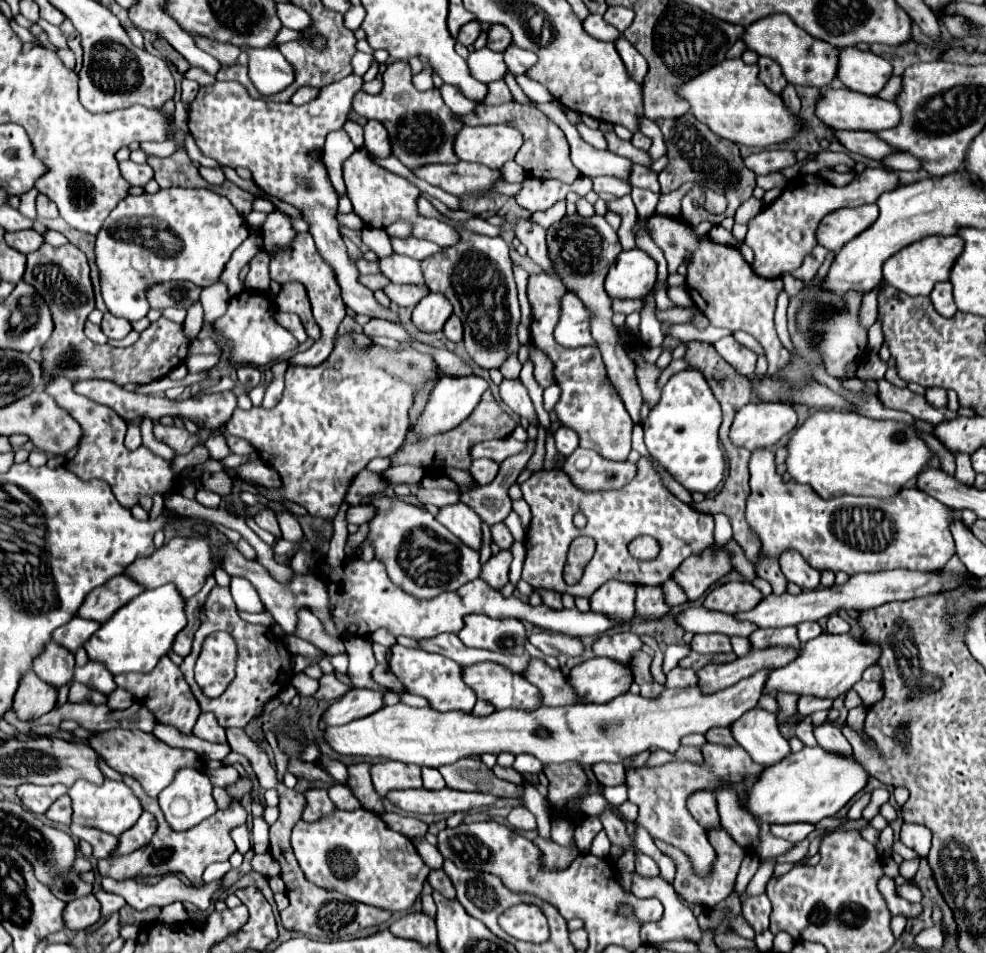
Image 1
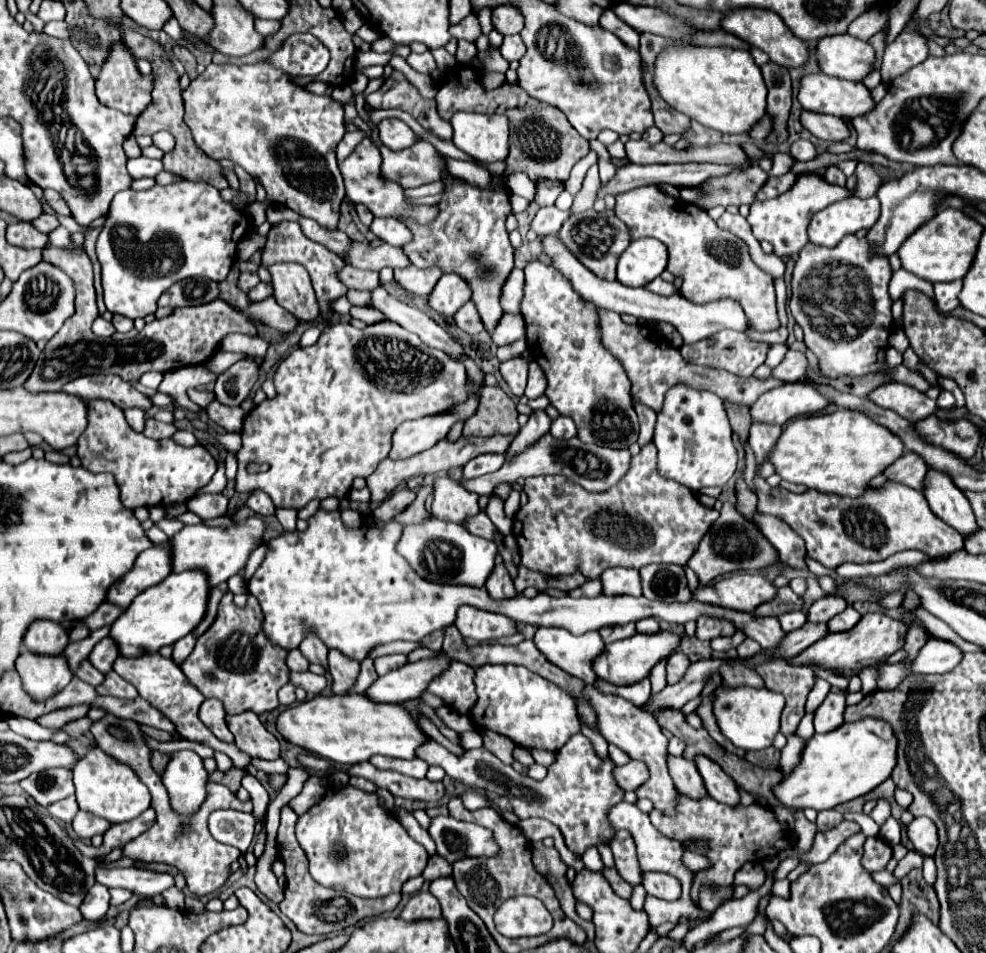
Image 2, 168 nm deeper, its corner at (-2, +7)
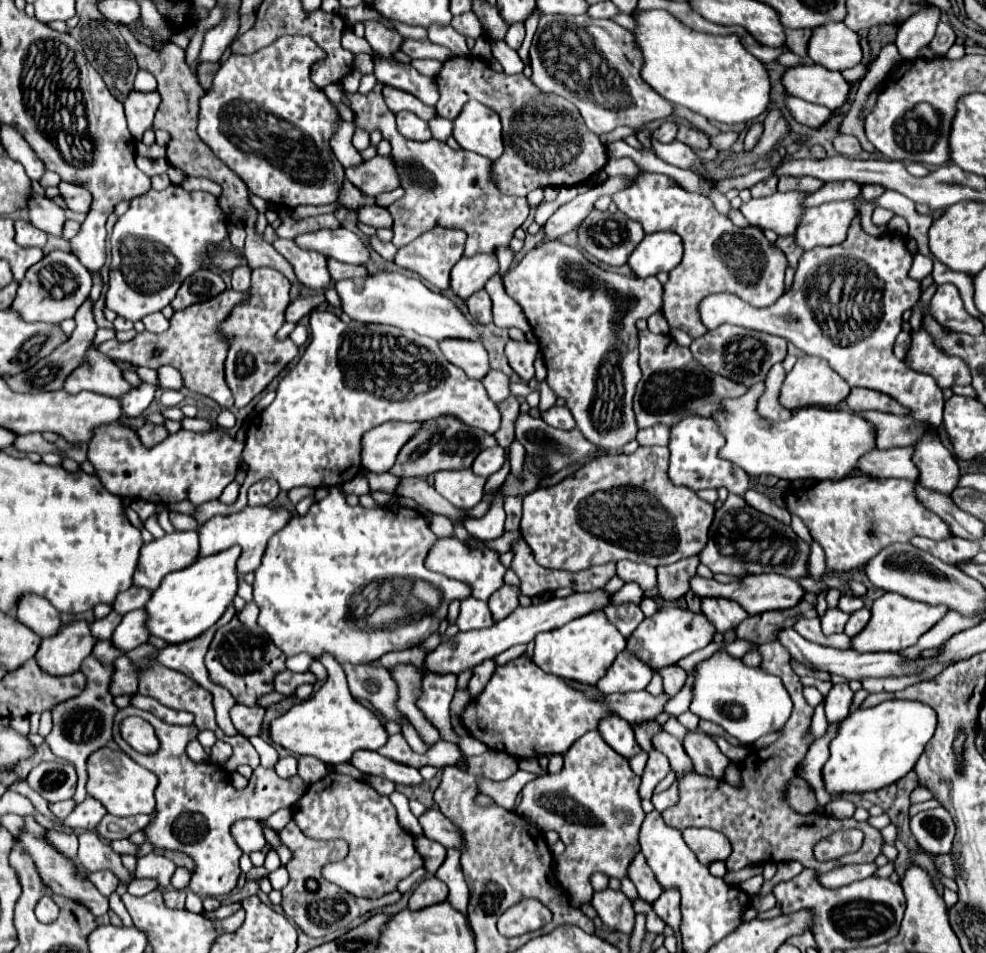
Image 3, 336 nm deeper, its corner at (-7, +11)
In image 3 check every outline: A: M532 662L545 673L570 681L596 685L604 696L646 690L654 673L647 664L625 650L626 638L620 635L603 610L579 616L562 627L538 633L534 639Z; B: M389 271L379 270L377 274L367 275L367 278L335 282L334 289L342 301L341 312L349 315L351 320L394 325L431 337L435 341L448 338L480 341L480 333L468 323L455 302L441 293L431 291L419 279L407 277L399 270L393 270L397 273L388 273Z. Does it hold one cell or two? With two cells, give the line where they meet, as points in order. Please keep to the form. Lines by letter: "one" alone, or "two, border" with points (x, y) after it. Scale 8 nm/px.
A: two, border (624, 650), (614, 659), (606, 673), (596, 684)
B: one

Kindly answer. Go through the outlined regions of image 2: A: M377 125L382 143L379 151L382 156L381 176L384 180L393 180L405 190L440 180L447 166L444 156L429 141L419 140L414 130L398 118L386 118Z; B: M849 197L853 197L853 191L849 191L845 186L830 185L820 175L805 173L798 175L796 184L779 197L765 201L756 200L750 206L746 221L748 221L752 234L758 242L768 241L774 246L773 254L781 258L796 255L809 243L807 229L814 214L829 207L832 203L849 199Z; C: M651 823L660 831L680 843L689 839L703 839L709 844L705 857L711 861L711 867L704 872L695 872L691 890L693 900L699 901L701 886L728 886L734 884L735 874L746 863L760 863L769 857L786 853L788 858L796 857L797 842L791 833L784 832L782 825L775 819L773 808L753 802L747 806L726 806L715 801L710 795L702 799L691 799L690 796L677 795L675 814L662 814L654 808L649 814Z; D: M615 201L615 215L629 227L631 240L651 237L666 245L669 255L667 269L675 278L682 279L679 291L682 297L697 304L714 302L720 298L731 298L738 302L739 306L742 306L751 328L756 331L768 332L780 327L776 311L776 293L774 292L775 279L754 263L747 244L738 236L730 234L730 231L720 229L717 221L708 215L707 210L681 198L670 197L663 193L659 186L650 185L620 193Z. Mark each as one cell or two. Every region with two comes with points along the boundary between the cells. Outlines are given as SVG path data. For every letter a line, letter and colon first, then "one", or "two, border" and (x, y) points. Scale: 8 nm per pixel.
A: two, border (418, 140), (399, 150), (394, 150), (382, 144)
B: one
C: one
D: one

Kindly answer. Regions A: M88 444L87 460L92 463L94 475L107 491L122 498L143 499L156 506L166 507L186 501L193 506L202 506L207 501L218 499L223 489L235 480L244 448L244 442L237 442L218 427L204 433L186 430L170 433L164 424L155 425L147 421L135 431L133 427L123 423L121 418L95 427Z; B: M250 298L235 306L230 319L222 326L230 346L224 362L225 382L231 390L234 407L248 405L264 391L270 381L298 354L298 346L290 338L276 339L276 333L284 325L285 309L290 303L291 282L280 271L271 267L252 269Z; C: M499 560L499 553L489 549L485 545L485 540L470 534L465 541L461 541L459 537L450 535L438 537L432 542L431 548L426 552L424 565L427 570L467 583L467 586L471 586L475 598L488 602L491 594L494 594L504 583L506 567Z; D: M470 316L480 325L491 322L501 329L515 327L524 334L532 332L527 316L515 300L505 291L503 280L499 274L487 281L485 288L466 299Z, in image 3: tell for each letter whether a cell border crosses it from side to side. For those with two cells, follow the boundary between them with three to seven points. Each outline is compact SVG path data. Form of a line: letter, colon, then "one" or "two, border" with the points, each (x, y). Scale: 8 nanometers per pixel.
A: two, border (136, 430), (141, 441), (147, 446), (159, 442), (170, 434)
B: one
C: one
D: two, border (484, 288), (491, 302), (492, 321)

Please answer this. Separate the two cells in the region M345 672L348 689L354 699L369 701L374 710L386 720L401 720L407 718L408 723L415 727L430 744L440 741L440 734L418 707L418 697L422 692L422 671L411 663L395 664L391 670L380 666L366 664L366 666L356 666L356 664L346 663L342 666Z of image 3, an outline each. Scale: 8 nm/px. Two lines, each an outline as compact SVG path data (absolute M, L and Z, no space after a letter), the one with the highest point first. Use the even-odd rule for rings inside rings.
M352 663L343 664L342 668L354 699L369 701L385 721L403 719L395 706L398 687L391 677L390 670L372 664L356 666Z
M411 663L395 664L390 670L391 677L398 687L398 697L395 702L396 709L407 718L408 723L415 727L430 744L440 741L440 734L418 707L418 697L422 692L422 671Z

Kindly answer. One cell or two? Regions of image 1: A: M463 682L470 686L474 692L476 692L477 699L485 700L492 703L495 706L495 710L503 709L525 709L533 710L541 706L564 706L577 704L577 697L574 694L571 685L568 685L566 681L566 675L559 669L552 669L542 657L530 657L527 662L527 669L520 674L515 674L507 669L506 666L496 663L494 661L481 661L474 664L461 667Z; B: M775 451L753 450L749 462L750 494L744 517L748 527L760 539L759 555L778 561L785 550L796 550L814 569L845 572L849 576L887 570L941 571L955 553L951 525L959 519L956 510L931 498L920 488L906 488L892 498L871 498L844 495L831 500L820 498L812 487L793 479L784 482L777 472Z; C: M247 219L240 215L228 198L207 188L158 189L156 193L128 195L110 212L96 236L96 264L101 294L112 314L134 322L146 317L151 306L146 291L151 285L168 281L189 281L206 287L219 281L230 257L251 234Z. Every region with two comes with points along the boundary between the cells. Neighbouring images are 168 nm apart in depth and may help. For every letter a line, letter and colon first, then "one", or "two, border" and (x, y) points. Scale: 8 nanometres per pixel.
A: two, border (520, 675), (538, 691), (541, 704)
B: one
C: one

